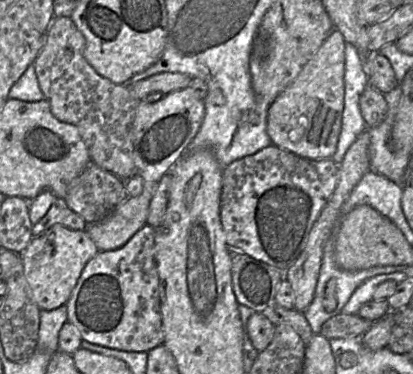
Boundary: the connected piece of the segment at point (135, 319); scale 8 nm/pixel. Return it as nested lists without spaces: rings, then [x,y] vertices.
[[[145,224],[130,238],[130,240],[125,245],[115,250],[99,251],[97,255],[90,261],[88,261],[88,263],[85,265],[77,281],[77,284],[66,304],[67,319],[77,328],[83,340],[86,340],[92,344],[101,345],[117,350],[147,353],[153,348],[164,344],[164,331],[160,308],[160,281],[155,258],[155,235],[156,229],[148,224]]]

